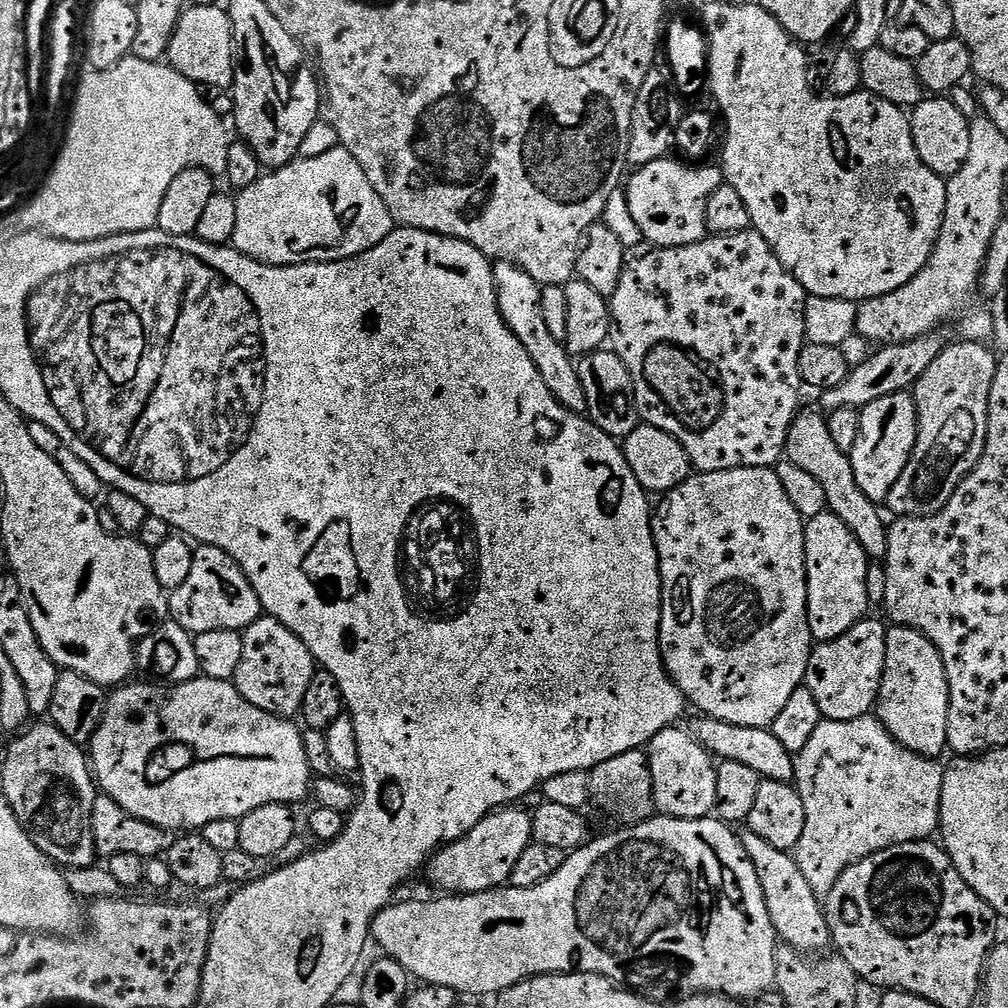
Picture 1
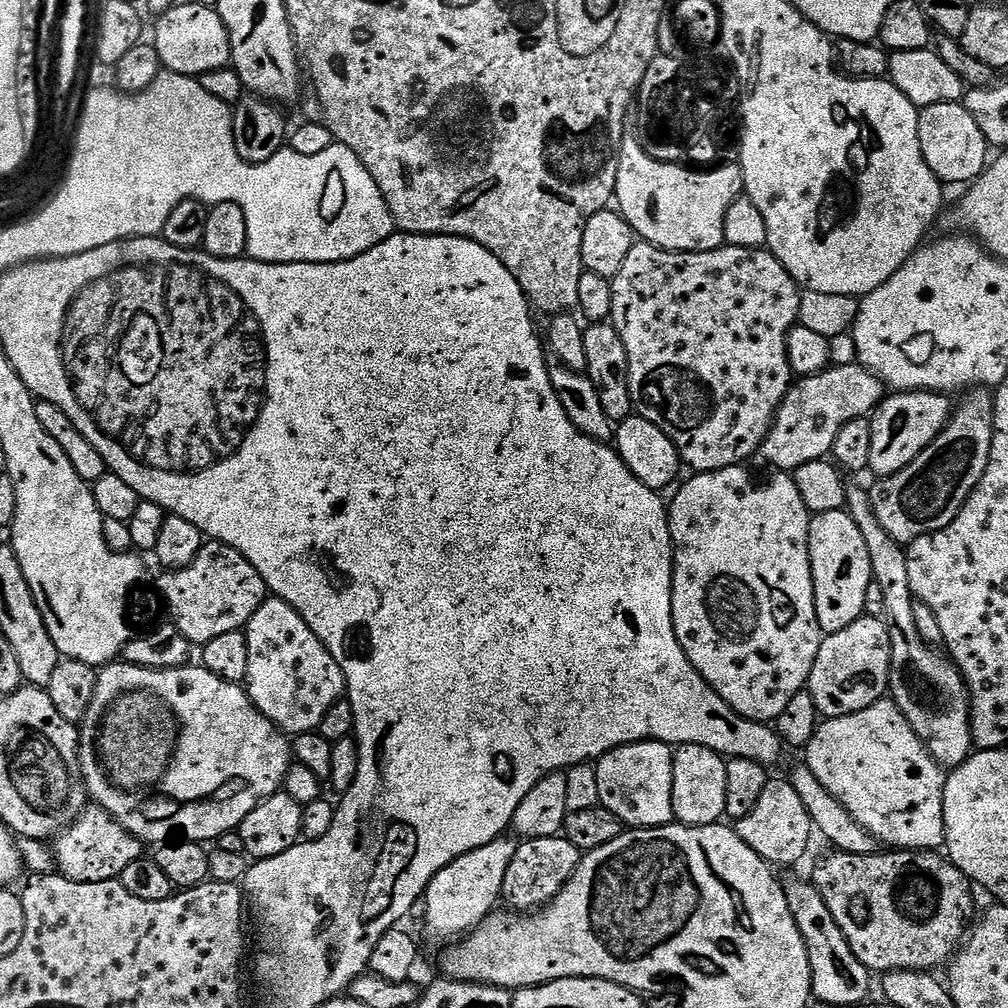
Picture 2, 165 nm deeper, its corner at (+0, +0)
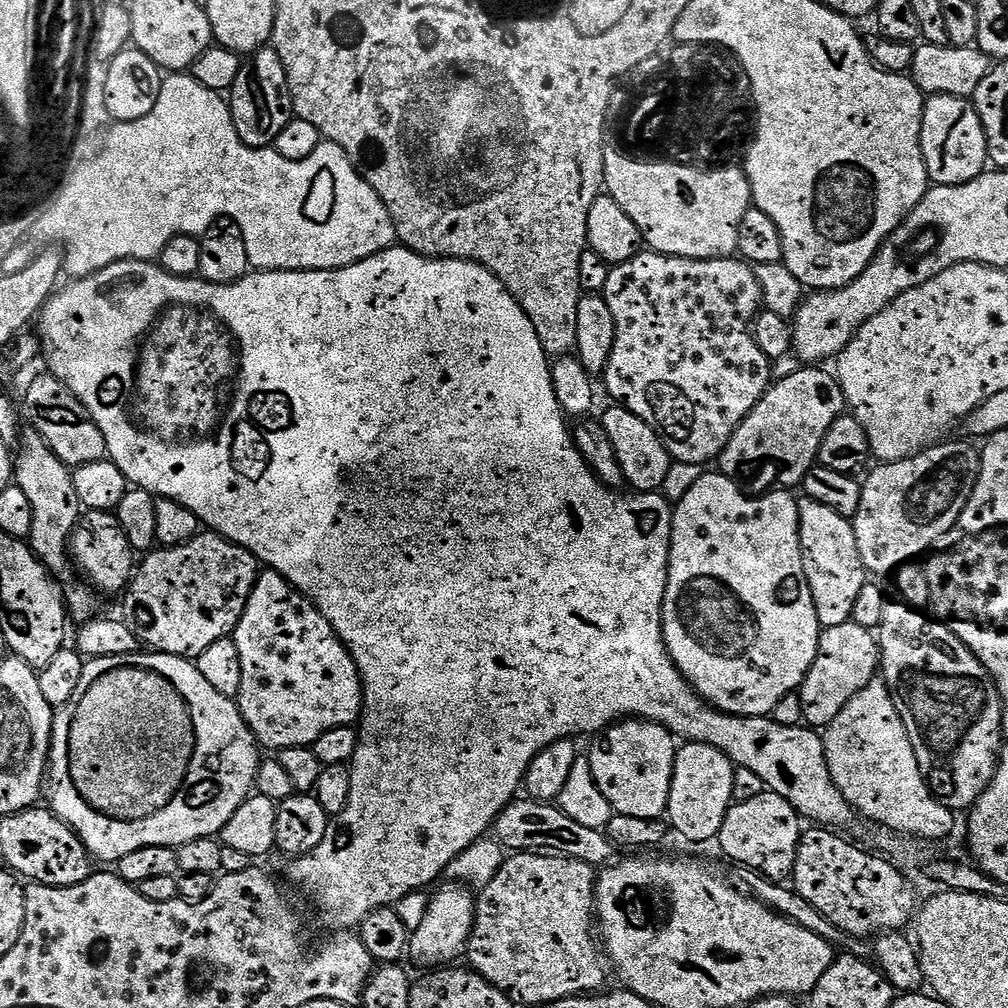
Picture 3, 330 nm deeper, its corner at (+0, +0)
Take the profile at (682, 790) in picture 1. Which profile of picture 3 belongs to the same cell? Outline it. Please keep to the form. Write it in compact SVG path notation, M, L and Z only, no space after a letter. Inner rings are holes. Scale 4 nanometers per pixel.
M684 742L677 747L666 813L667 823L675 835L677 832L696 844L719 837L722 822L734 803L732 791L736 769L731 758L709 744Z

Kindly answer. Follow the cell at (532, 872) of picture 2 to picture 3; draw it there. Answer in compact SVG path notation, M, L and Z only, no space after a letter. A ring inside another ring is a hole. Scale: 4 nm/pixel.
M538 852L509 855L492 881L479 889L475 901L475 920L466 951L471 971L501 988L513 1001L524 1004L546 1006L571 996L599 993L608 980L609 969L594 931L597 879L593 865L569 856Z

